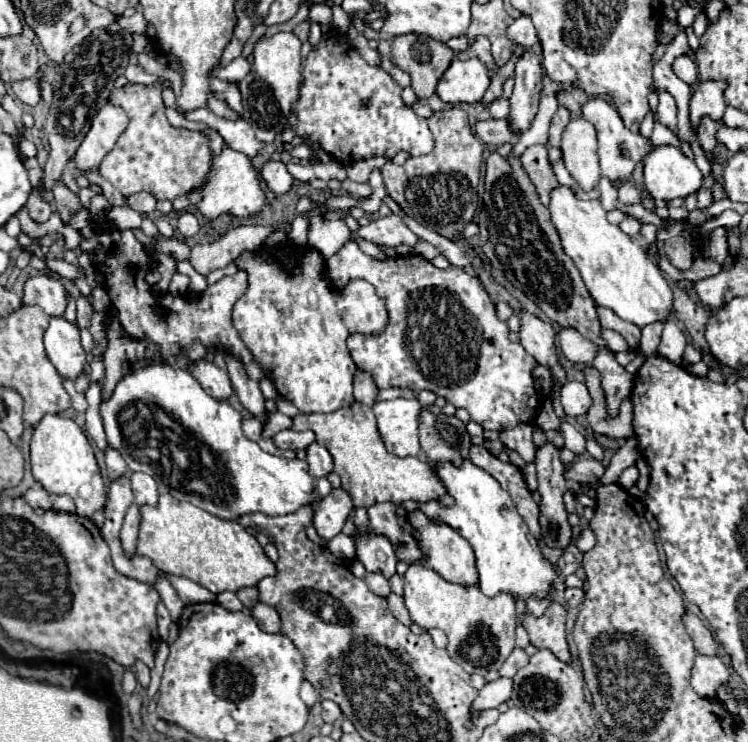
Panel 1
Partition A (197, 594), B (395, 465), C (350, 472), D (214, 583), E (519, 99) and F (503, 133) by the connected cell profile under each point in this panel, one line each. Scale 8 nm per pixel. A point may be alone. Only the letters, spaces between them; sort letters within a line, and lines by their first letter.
A
B C
D
E
F

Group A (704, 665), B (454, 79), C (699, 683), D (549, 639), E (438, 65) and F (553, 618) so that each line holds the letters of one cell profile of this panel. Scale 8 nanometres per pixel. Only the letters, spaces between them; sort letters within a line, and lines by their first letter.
A C
B
D F
E

